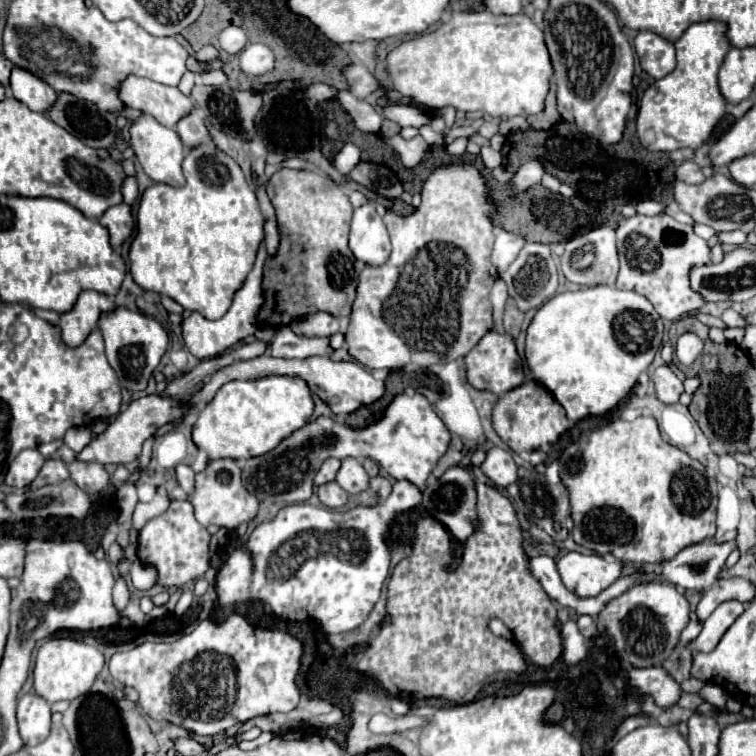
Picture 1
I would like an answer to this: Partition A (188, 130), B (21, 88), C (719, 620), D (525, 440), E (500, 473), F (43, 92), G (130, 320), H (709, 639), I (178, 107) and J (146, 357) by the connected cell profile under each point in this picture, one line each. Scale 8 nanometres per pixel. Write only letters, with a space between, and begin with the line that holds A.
A
B F
C H
D
E
G J
I

